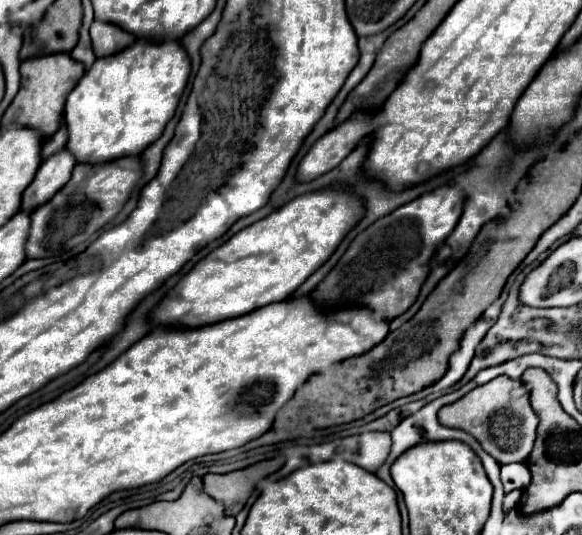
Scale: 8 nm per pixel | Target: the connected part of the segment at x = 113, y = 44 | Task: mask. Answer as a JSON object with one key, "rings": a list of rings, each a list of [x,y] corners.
{"rings":[[[95,19],[91,23],[91,39],[93,39],[93,49],[97,53],[97,57],[105,57],[105,55],[113,55],[125,47],[129,47],[135,37],[121,29],[119,25],[113,25],[113,23],[105,23],[105,21],[99,21]]]}

